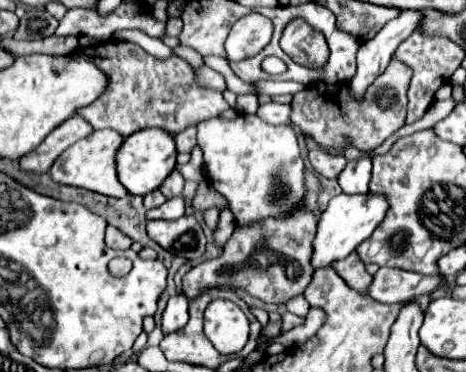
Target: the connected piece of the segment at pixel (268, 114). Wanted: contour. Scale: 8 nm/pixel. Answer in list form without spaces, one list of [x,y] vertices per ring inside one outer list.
[[[279,103],[261,105],[257,111],[257,117],[271,125],[285,125],[289,123],[289,105],[279,105]]]

